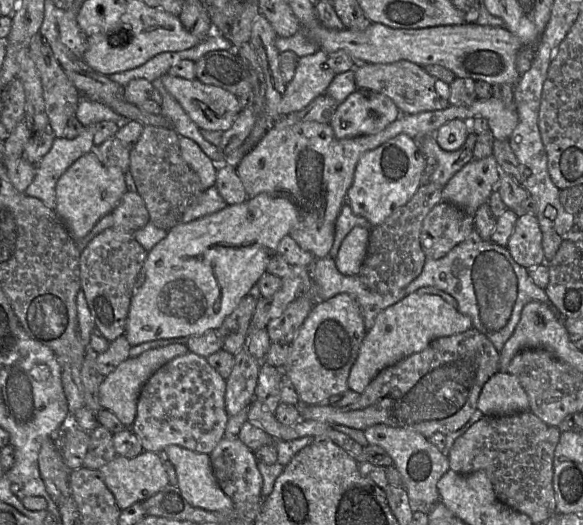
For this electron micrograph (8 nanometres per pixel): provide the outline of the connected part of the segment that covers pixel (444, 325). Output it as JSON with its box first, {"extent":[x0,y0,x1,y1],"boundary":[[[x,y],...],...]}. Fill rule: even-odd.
{"extent":[347,293,472,394],"boundary":[[[410,293],[397,303],[382,310],[365,334],[358,356],[351,367],[347,385],[359,394],[384,368],[405,357],[423,351],[435,339],[457,335],[472,327],[471,319],[458,311],[440,296]]]}

